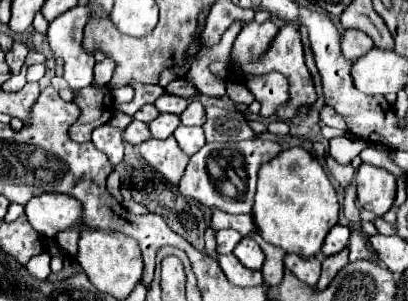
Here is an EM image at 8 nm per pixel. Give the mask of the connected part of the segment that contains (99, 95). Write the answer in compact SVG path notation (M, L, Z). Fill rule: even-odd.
M89 86L83 90L75 90L73 94L75 94L73 102L79 106L81 116L71 126L71 138L75 142L89 142L91 132L111 120L113 108L115 108L113 96L107 86L103 86L103 88Z

